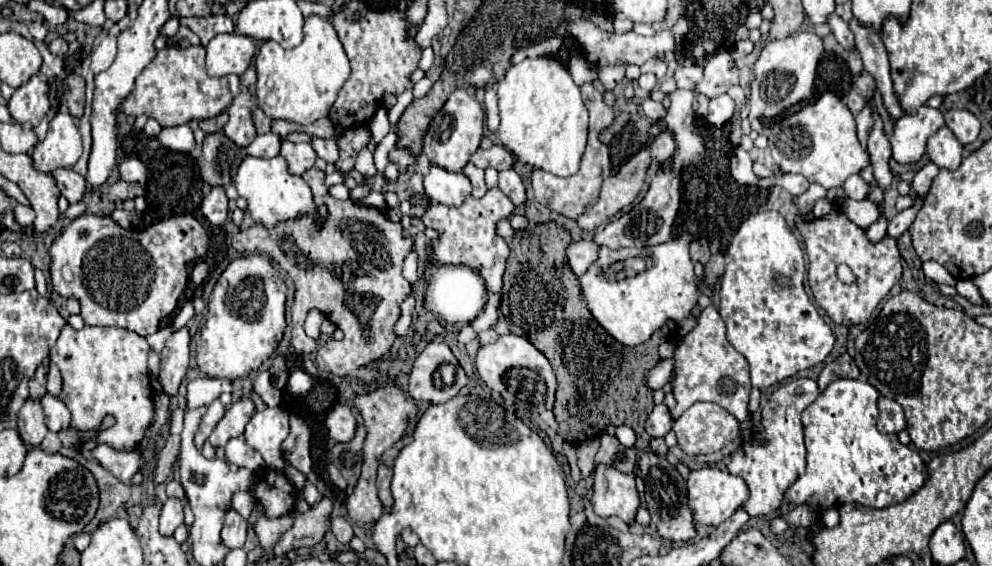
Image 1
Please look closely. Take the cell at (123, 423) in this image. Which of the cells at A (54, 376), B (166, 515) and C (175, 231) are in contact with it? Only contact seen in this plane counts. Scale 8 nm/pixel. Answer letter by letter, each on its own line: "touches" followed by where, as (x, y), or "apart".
A: touches (61, 375)
B: apart
C: touches (117, 326)

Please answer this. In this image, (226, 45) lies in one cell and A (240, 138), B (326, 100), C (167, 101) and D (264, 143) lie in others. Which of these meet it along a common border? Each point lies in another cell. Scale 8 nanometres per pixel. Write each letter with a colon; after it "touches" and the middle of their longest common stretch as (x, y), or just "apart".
A: touches (246, 68)
B: touches (256, 53)
C: touches (216, 76)
D: apart

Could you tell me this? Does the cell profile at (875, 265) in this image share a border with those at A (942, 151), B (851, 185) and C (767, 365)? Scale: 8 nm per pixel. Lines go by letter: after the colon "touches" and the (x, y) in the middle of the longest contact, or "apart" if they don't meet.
A: apart
B: apart
C: touches (805, 278)

